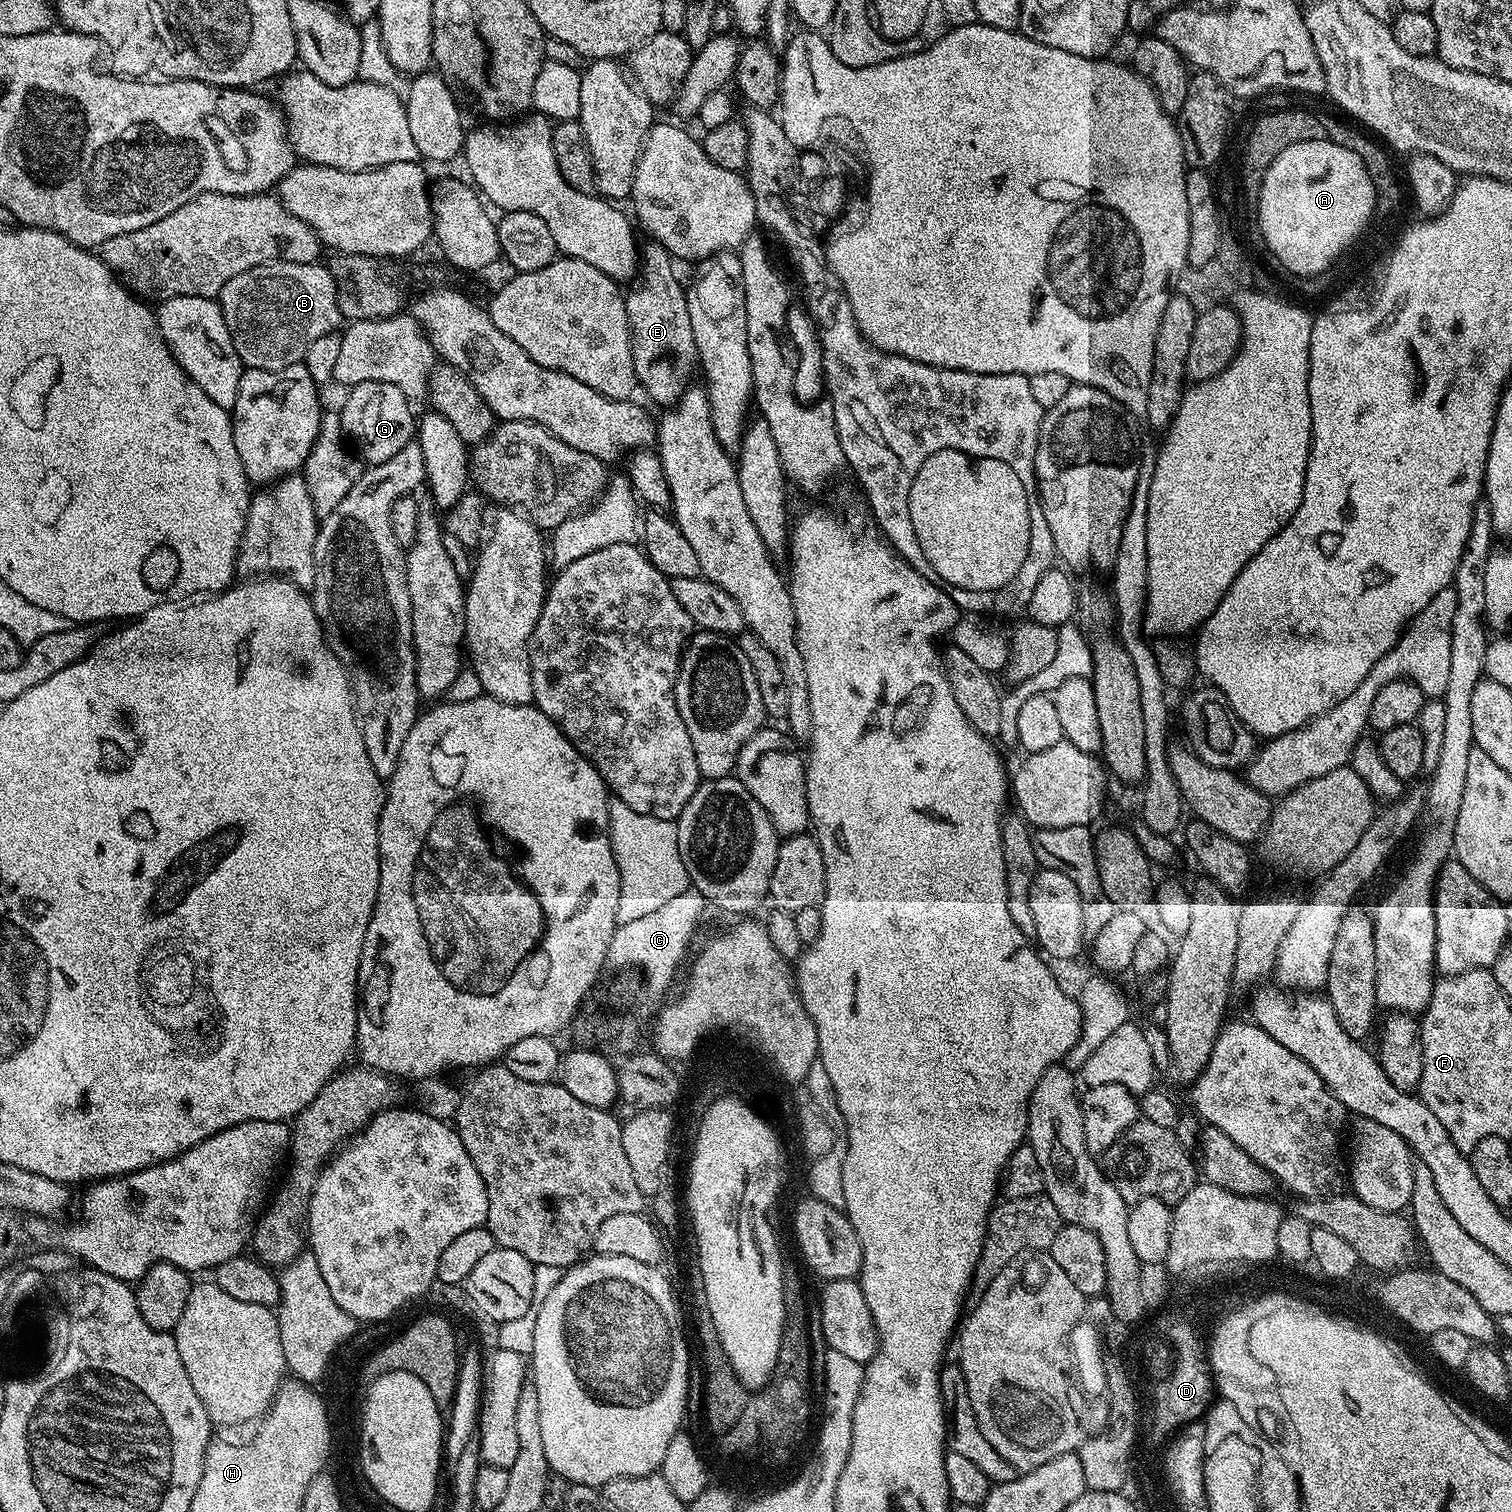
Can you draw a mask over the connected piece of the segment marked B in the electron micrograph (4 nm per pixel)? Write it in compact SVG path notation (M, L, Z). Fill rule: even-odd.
M277 260L274 264L254 266L242 274L234 274L234 278L222 286L218 303L226 318L230 338L234 338L234 350L238 350L245 369L282 370L291 364L299 364L317 338L337 331L342 324L334 278L328 267L320 262L299 264Z

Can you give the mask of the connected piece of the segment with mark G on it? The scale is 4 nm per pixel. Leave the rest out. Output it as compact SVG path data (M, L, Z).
M362 382L351 385L349 392L352 393L345 398L344 408L339 409L340 421L345 437L369 465L394 458L402 446L414 439L414 416L412 420L412 408L408 405L411 403L398 386L390 386L390 382Z

